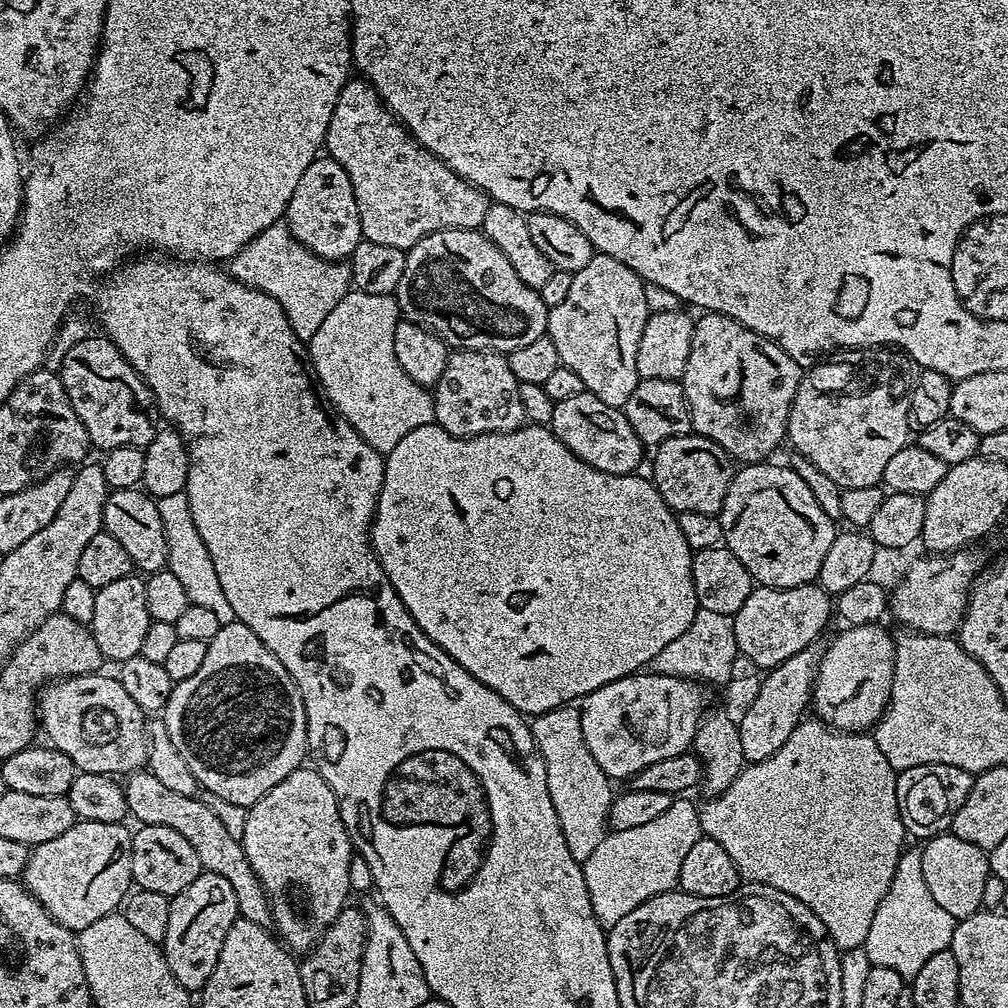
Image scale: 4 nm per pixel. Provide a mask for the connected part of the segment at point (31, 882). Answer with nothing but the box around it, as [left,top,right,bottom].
[22,820,133,934]

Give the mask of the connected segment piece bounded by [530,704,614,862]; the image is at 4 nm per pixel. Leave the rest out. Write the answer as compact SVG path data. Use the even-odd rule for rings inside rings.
M563 704L560 708L546 710L546 714L535 717L530 724L536 749L542 754L546 766L546 786L550 786L550 802L554 802L554 814L558 814L558 826L562 826L562 838L566 838L566 846L570 846L570 854L583 861L598 850L602 838L608 835L608 811L614 799L613 781L604 773L602 766L594 762L594 754L590 754L590 746L586 746L586 738L582 738L582 722L579 707Z

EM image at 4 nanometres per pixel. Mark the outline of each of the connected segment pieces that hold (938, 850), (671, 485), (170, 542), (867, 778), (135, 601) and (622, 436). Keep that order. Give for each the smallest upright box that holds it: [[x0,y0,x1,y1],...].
[[920,834,988,922],[650,434,734,516],[159,492,235,624],[700,718,906,949],[90,575,152,662],[550,391,646,475]]

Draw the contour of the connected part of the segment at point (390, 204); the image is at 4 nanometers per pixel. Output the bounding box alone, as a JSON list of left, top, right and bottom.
[324,78,490,249]

